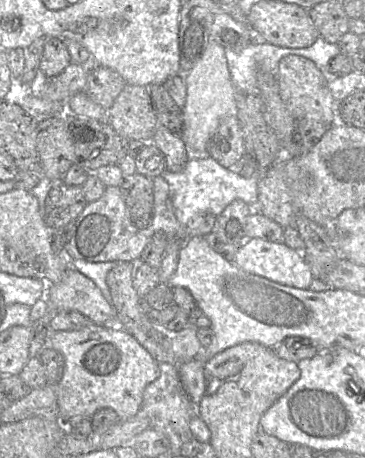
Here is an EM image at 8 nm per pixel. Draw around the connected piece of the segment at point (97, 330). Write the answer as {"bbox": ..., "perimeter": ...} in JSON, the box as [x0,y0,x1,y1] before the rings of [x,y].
{"bbox":[49,324,160,420],"perimeter":[[[91,324],[80,330],[51,332],[49,347],[61,353],[65,367],[62,378],[55,385],[59,417],[69,420],[91,418],[98,410],[111,408],[120,420],[135,416],[141,408],[143,392],[160,375],[159,364],[152,355],[125,329],[118,325]]]}

